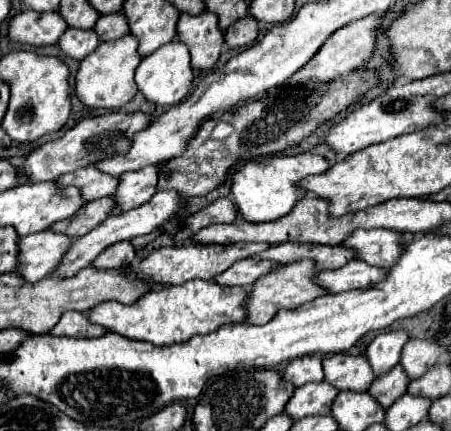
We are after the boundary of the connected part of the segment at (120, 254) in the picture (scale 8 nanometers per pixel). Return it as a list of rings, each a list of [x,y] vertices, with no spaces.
[[[118,242],[110,248],[106,248],[106,252],[100,252],[98,260],[94,260],[94,268],[98,270],[110,270],[110,268],[122,268],[128,266],[132,260],[136,258],[136,252],[132,248],[130,242]]]

